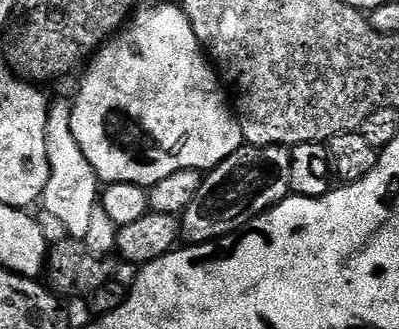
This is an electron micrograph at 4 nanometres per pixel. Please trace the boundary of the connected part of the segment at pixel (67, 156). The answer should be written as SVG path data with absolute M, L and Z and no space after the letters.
M70 102L50 104L45 125L45 153L49 153L49 181L43 190L42 210L55 214L65 224L70 238L83 240L93 209L101 199L101 180L95 176L93 165L85 161L77 137L73 137Z

